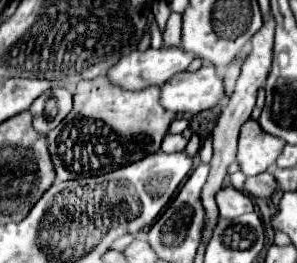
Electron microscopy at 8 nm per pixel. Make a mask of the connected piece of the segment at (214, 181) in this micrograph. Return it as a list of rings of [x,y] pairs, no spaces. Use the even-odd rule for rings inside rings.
[[[266,21],[264,27],[256,33],[256,37],[252,37],[252,45],[250,45],[250,53],[248,53],[248,59],[244,61],[242,65],[242,71],[240,71],[240,77],[238,77],[238,83],[236,83],[236,89],[228,101],[228,105],[220,111],[220,117],[218,117],[218,123],[212,131],[212,141],[214,141],[214,157],[210,161],[210,175],[208,175],[208,181],[206,185],[202,187],[202,205],[204,205],[204,229],[202,229],[202,243],[208,243],[210,241],[210,235],[218,223],[218,207],[216,207],[216,201],[214,201],[214,195],[218,193],[218,189],[222,187],[224,183],[224,177],[228,173],[228,167],[230,163],[236,161],[236,143],[238,143],[238,135],[240,135],[240,127],[250,119],[250,113],[254,109],[254,103],[256,103],[256,91],[258,87],[264,85],[268,73],[270,73],[270,65],[272,65],[272,47],[274,47],[274,21]]]

